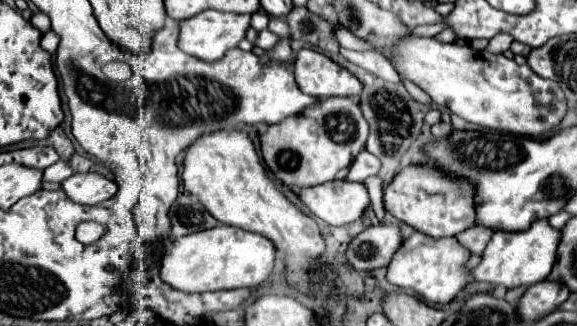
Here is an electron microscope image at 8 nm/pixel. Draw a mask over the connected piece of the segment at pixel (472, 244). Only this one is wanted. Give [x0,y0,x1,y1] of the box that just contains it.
[457,226,491,254]

